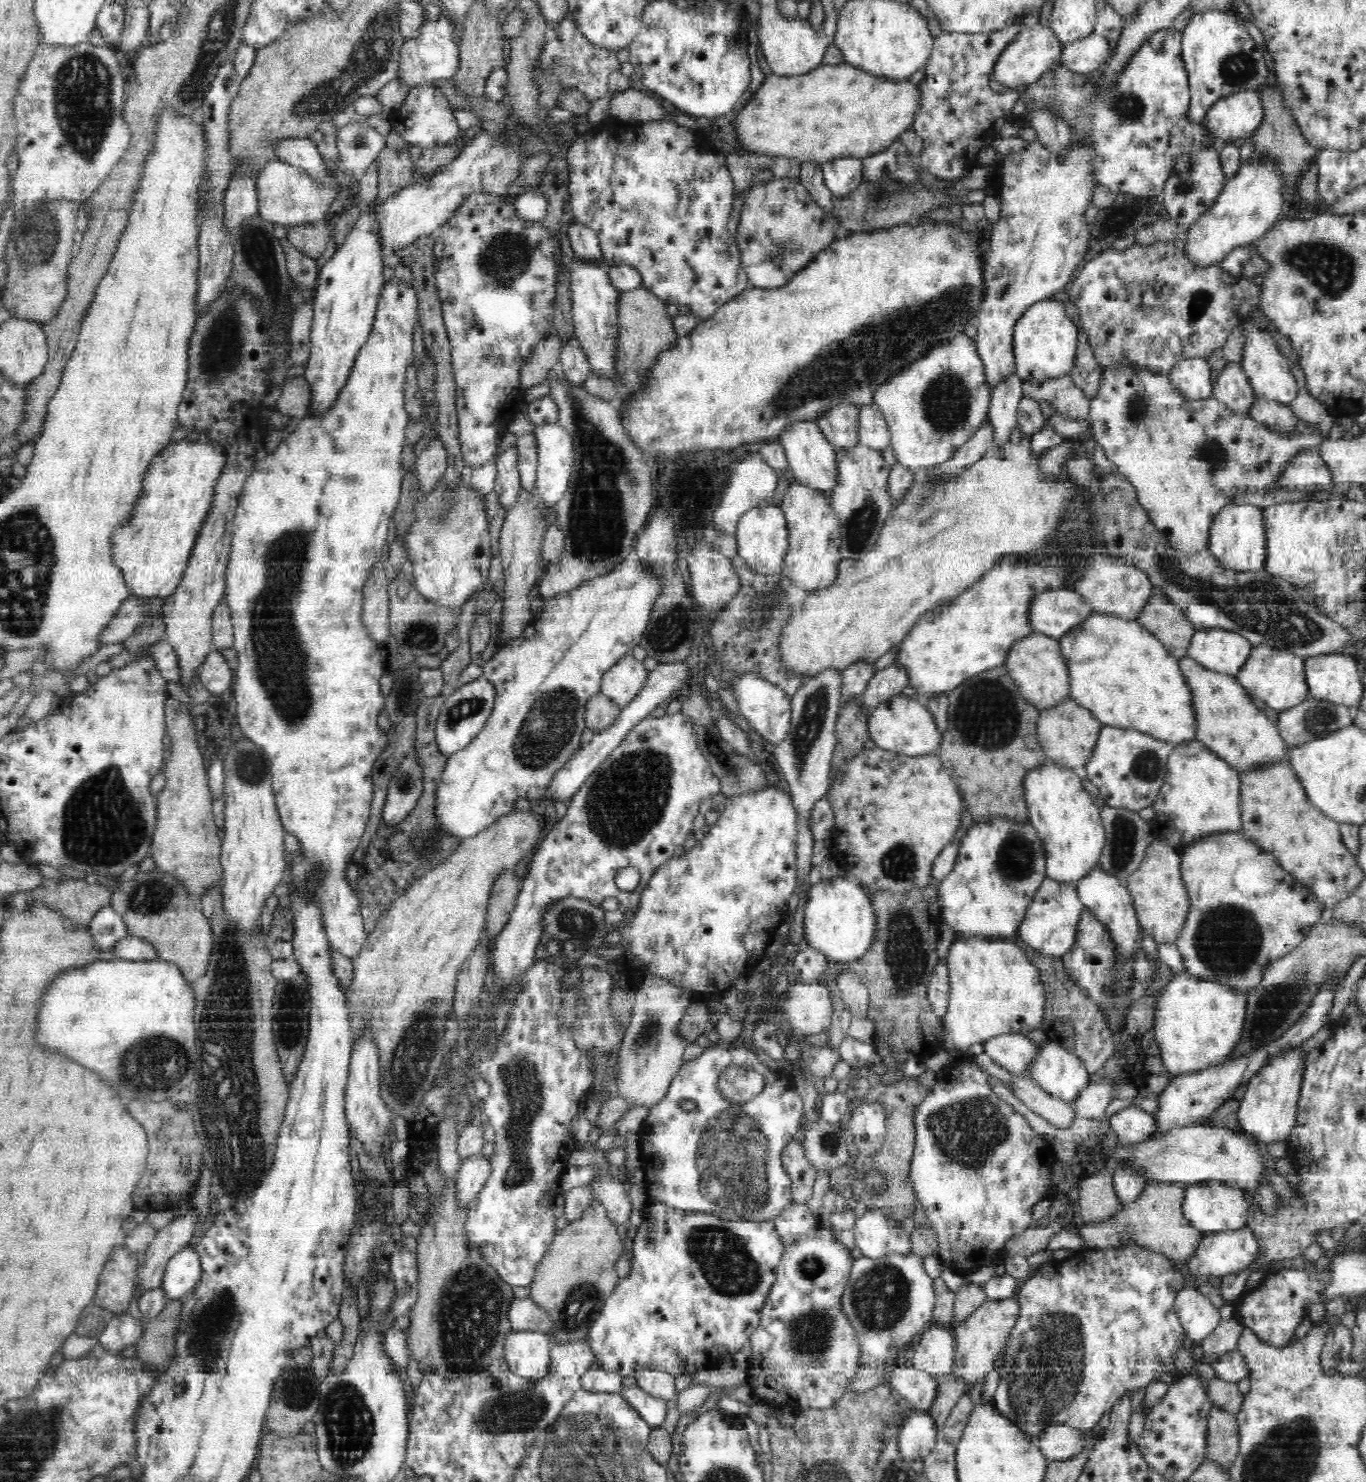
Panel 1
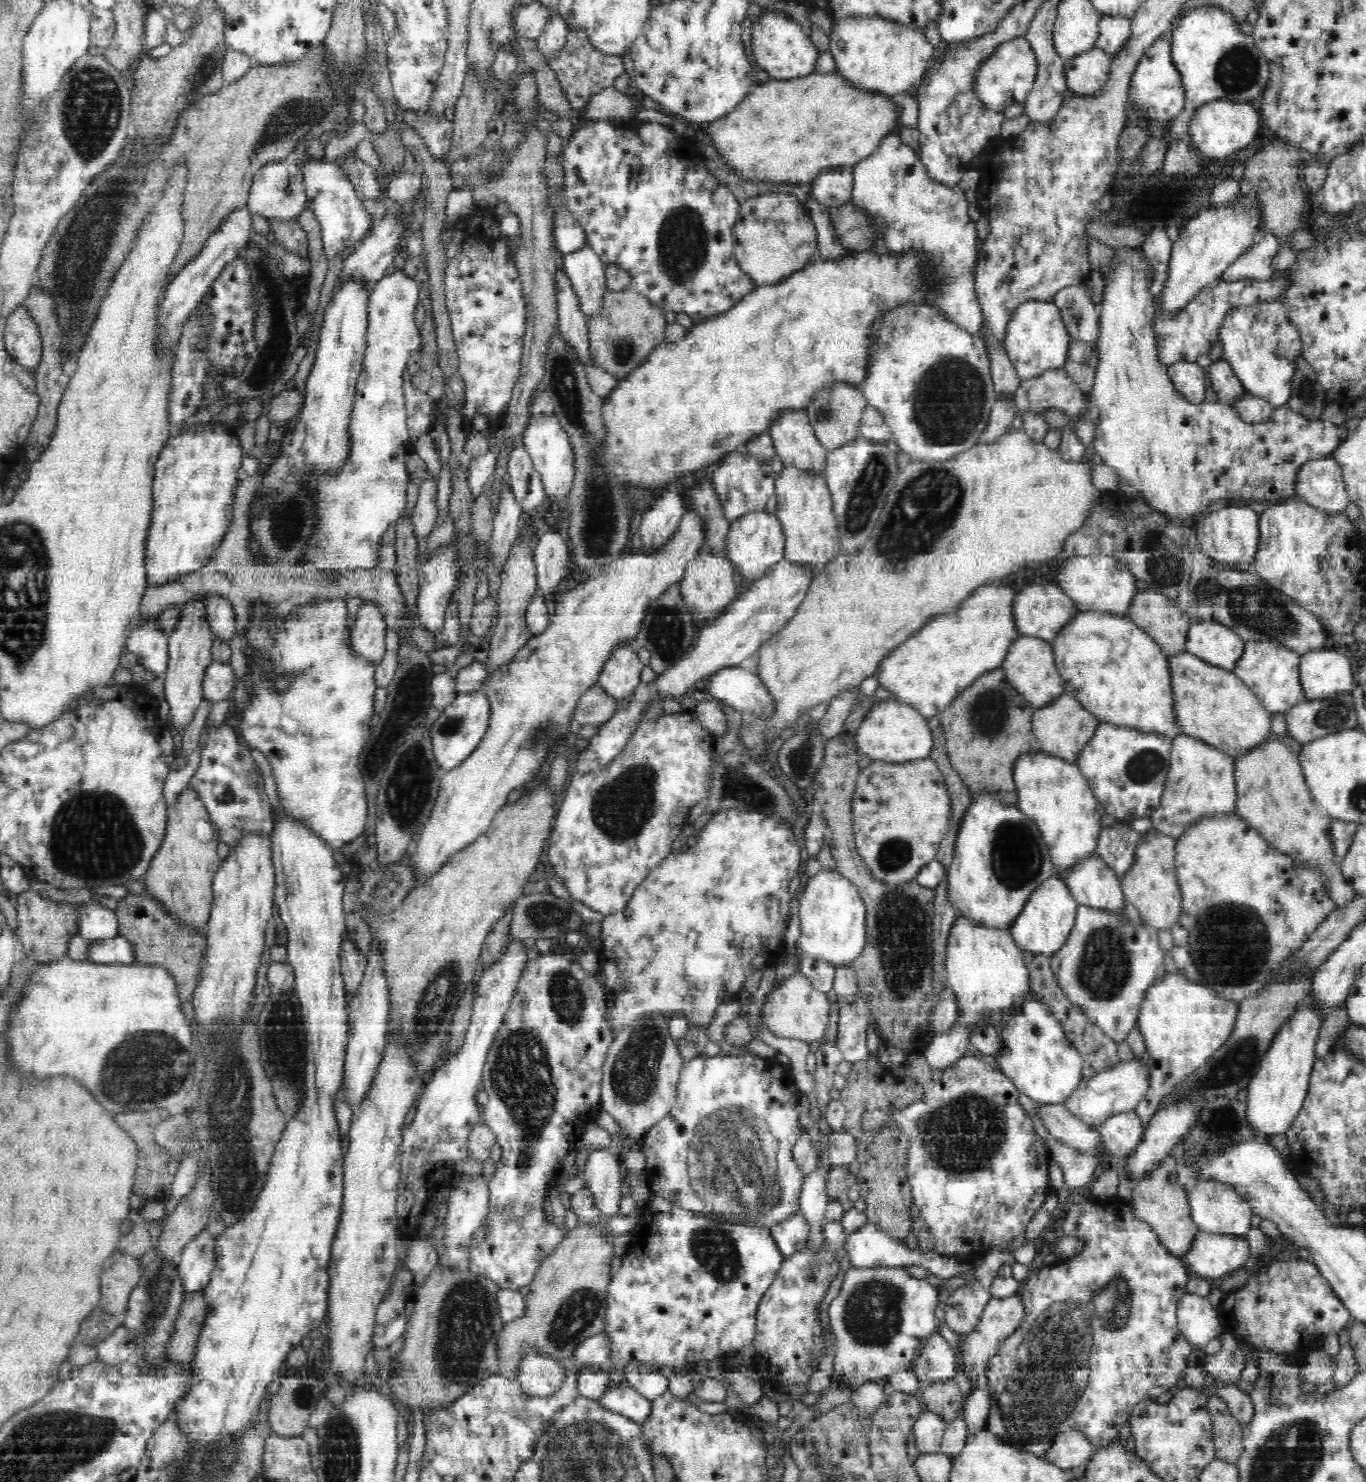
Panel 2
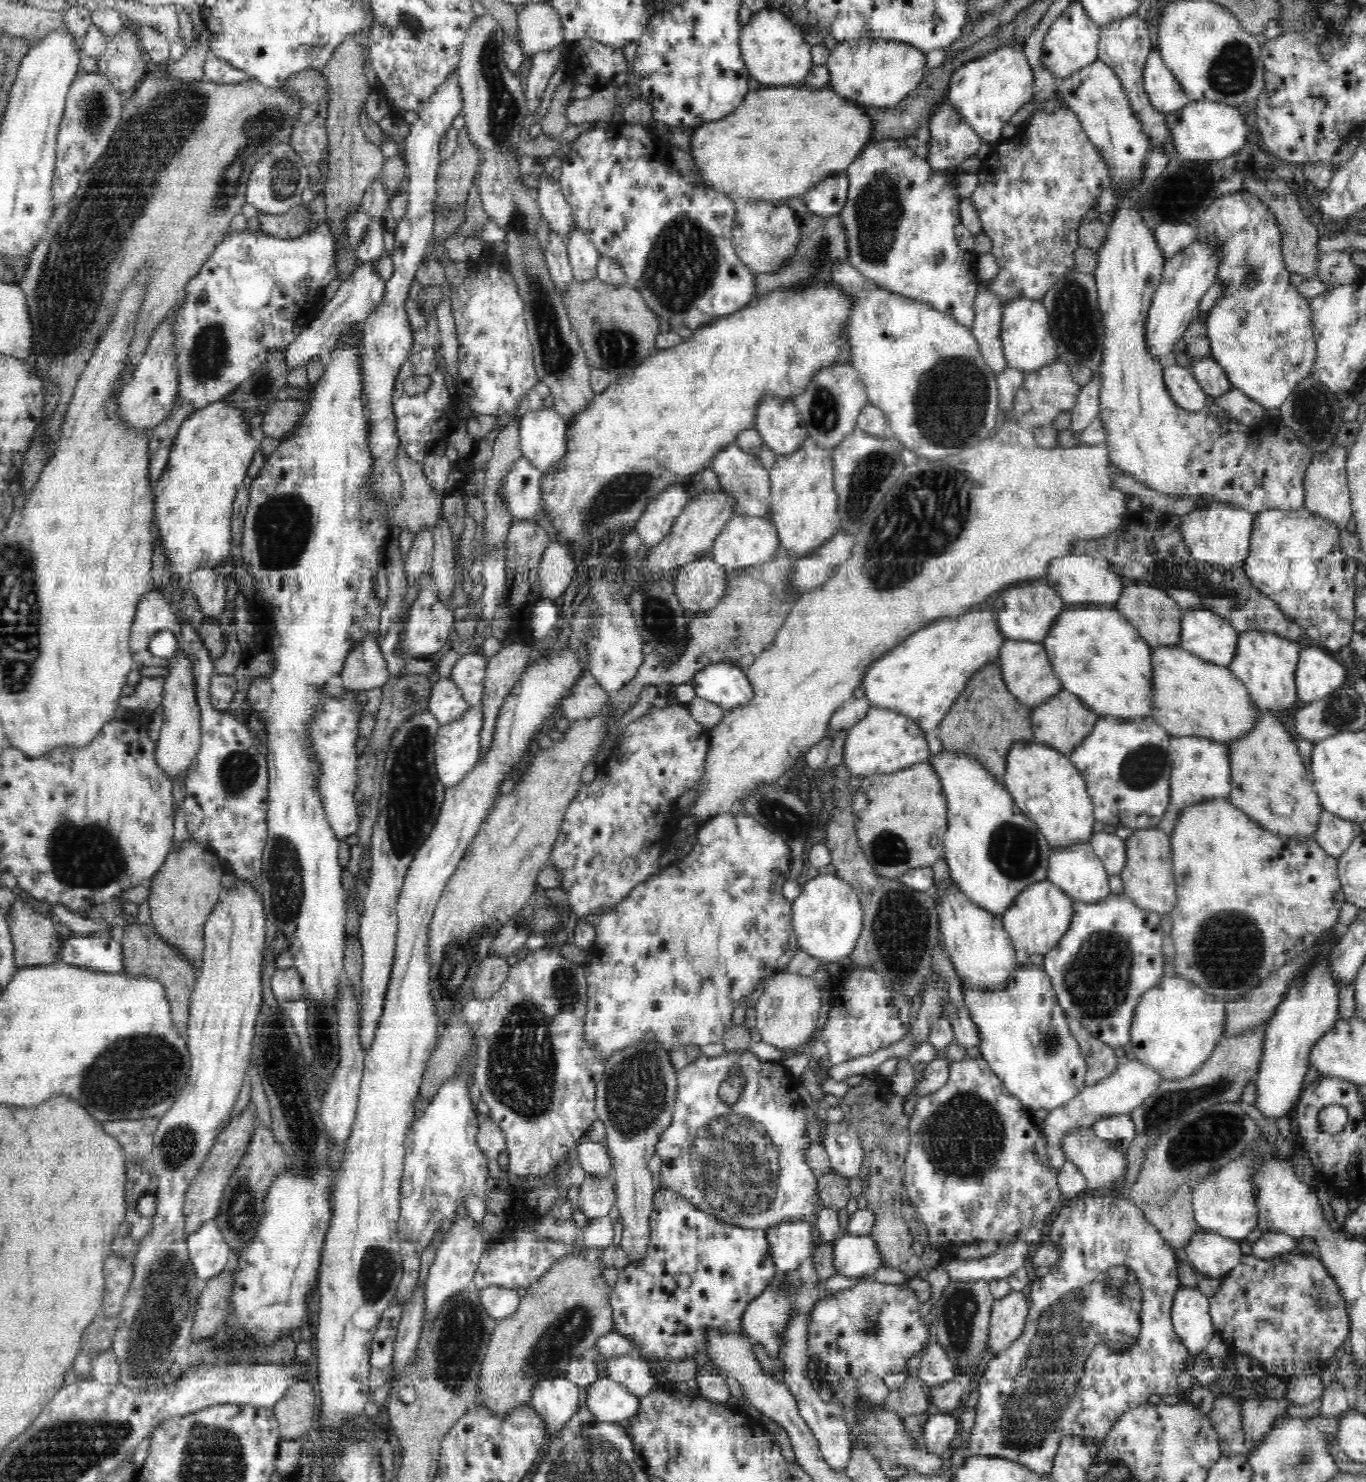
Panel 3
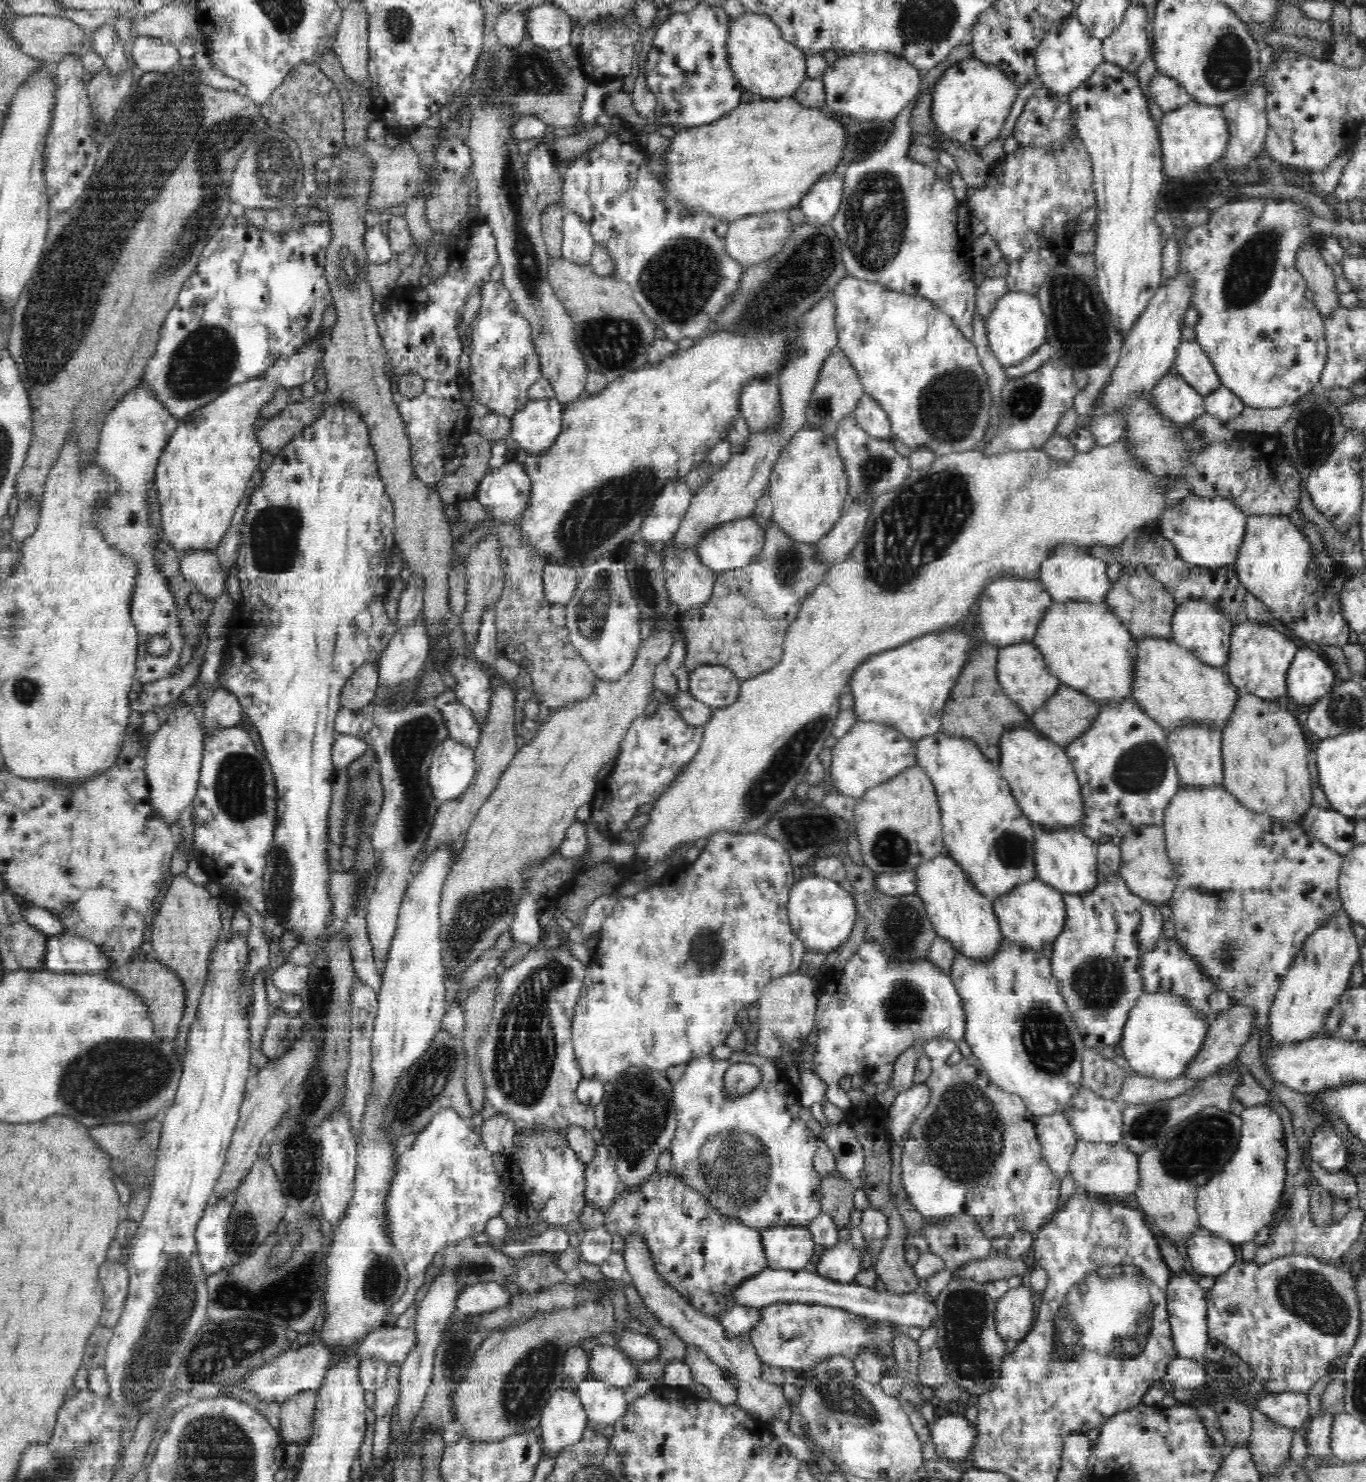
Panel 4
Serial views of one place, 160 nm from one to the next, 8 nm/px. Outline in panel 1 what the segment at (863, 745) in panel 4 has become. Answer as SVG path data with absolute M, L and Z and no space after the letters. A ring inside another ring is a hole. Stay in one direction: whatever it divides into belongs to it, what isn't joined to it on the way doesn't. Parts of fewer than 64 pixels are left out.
M903 694L895 695L876 707L870 715L868 727L869 738L878 748L902 752L906 756L924 756L936 752L941 746L942 734L937 728L936 717L925 703Z

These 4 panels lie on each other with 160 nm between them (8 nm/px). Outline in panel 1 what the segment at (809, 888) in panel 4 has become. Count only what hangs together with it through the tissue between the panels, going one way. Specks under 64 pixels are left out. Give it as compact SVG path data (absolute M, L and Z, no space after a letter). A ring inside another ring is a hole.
M836 877L822 879L807 892L804 908L804 931L808 947L836 963L848 963L860 958L873 946L877 936L877 912L866 888L861 884Z

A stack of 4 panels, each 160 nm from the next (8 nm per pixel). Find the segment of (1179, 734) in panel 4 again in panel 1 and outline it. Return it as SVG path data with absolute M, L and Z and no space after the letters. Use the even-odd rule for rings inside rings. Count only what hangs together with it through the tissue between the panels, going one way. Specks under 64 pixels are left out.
M1195 738L1193 741L1175 745L1168 758L1166 770L1166 780L1153 804L1155 818L1152 822L1152 832L1156 837L1167 839L1170 845L1182 851L1192 846L1196 840L1214 834L1236 834L1242 830L1240 772L1208 749L1203 742Z

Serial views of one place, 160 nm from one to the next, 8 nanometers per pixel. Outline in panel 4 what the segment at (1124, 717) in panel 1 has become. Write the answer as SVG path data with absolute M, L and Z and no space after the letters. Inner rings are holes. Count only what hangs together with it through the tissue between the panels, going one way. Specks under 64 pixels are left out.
M1054 603L1030 640L1043 654L1052 676L1078 688L1101 707L1121 705L1132 696L1136 678L1136 639L1107 604Z

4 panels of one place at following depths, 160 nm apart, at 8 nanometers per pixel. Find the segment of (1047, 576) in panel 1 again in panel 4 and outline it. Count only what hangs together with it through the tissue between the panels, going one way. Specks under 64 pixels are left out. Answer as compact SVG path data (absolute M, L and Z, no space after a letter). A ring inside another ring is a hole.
M940 632L938 634L924 634L898 646L896 648L869 656L856 671L853 678L849 680L847 690L851 692L853 702L850 705L856 720L862 721L884 721L885 724L894 725L910 740L917 742L922 737L936 734L941 730L942 710L949 696L957 684L958 675L964 670L968 660L972 658L970 653L974 652L974 636L972 634L960 634L960 632Z

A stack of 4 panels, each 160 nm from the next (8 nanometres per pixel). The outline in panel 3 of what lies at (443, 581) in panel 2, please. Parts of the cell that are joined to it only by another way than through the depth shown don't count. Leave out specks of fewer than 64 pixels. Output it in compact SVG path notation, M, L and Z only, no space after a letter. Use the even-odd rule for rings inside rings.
M428 581L420 588L420 592L408 612L408 618L403 628L401 650L405 654L409 654L409 658L424 658L434 652L438 652L439 648L448 642L446 638L452 632L454 619L454 612L446 608L446 604L435 593L435 586Z

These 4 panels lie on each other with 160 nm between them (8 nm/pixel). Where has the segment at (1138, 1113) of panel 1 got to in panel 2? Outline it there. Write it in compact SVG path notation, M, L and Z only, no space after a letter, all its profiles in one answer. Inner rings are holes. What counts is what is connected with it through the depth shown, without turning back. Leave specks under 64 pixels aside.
M1135 1110L1114 1114L1099 1123L1096 1129L1100 1133L1104 1150L1120 1158L1135 1150L1145 1132L1144 1123Z

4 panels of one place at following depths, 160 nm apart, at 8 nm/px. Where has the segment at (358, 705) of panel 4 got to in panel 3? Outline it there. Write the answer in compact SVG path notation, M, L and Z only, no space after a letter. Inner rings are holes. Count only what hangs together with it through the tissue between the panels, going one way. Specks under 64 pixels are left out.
M370 635L360 639L347 653L342 668L342 690L356 689L358 694L386 684L391 674L380 653L379 640Z

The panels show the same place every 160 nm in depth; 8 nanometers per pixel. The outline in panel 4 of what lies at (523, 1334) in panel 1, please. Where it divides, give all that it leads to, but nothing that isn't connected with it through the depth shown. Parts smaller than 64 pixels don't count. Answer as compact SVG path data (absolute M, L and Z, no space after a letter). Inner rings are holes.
M560 1387L548 1396L540 1414L544 1452L556 1458L564 1448L576 1444L589 1423L577 1392Z

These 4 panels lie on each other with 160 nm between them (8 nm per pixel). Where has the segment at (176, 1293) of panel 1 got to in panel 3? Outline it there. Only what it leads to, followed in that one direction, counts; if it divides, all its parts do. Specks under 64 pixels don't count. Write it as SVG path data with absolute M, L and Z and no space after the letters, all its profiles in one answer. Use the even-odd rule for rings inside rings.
M215 1219L201 1224L196 1232L186 1236L192 1267L198 1278L208 1281L231 1265L232 1250L218 1230Z

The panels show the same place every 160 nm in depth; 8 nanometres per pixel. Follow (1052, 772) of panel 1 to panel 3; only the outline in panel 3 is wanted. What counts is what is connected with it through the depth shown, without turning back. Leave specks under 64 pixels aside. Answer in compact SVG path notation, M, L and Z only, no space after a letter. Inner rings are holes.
M1036 742L1014 744L1007 756L1004 786L1022 814L1036 823L1052 848L1070 848L1090 841L1095 821L1094 803L1085 777L1070 757Z

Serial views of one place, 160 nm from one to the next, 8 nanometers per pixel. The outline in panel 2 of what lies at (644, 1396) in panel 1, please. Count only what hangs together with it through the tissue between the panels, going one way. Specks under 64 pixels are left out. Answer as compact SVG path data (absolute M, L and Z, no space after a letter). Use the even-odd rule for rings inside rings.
M624 1382L612 1383L599 1400L606 1410L621 1413L622 1416L629 1417L632 1421L640 1424L650 1418L653 1410L652 1401Z

